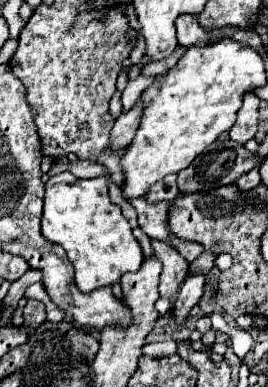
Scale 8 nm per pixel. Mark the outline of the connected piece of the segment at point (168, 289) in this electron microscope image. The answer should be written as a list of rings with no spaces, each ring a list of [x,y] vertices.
[[[152,240],[152,248],[154,248],[154,254],[158,256],[158,260],[164,264],[164,270],[160,276],[160,296],[172,300],[174,294],[180,290],[180,284],[188,276],[190,264],[186,262],[186,258],[182,258],[178,254],[176,248],[172,248],[166,242]]]

